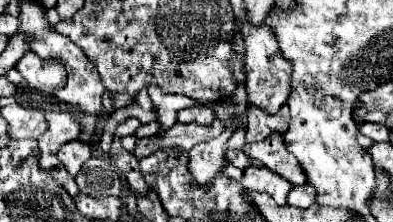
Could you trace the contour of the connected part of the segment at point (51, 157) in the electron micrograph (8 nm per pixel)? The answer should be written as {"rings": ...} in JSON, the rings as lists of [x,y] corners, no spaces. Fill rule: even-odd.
{"rings":[[[47,111],[47,121],[49,127],[47,131],[39,137],[39,149],[41,149],[41,167],[49,169],[53,173],[53,177],[63,175],[59,179],[59,183],[69,191],[71,197],[75,197],[79,193],[75,179],[65,171],[63,163],[57,159],[57,151],[63,143],[77,139],[81,127],[77,125],[77,121],[67,113],[67,111]]]}

